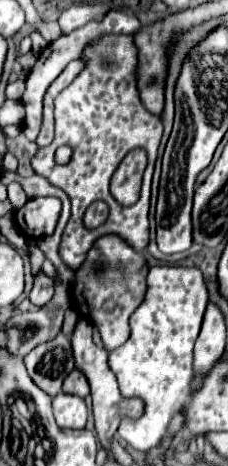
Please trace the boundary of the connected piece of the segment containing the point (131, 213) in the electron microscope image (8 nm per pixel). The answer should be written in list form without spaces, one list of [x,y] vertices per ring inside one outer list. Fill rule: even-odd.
[[[103,35],[97,43],[89,43],[81,53],[85,67],[75,77],[75,81],[55,99],[55,139],[51,145],[41,147],[33,159],[31,167],[35,173],[51,173],[55,187],[63,189],[71,201],[71,219],[63,231],[61,239],[61,259],[67,267],[77,271],[93,247],[95,239],[101,235],[115,233],[125,239],[135,251],[143,251],[149,245],[149,197],[151,197],[151,175],[157,161],[157,147],[163,135],[163,123],[159,115],[147,111],[137,95],[137,47],[131,35]],[[61,145],[73,147],[71,163],[57,165],[55,149]],[[143,147],[147,151],[149,163],[141,183],[141,197],[135,205],[123,207],[109,193],[109,179],[121,159],[131,151]],[[91,201],[105,201],[109,205],[109,219],[101,227],[89,231],[83,227],[83,213]]]

